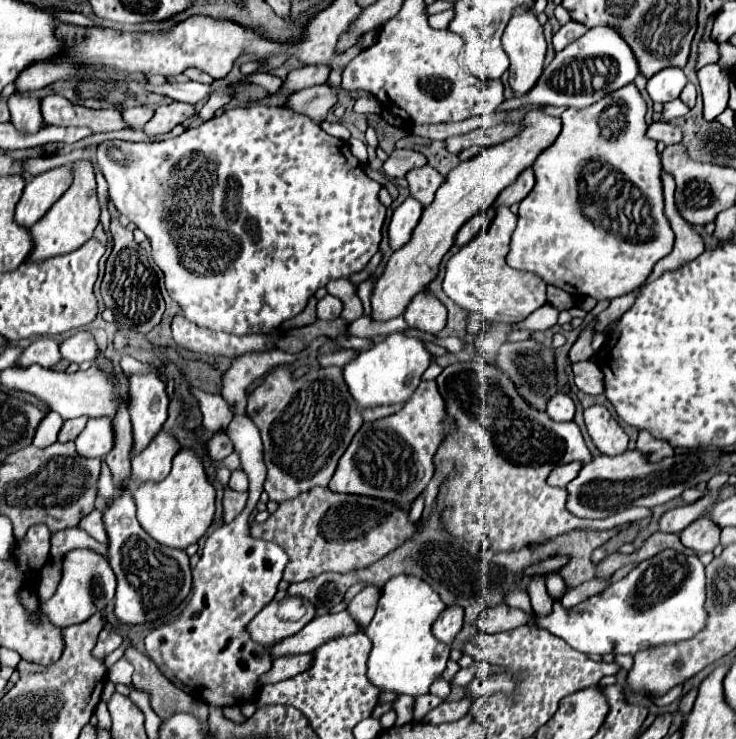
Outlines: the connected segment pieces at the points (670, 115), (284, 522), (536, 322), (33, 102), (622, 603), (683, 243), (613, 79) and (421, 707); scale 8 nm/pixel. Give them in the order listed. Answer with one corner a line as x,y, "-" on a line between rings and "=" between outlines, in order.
675,99
675,101
669,101
663,105
663,121
673,121
677,117
683,117
685,113
689,111
689,107
681,101
681,99
=
315,487
299,497
281,501
279,509
271,513
267,521
251,521
249,527
251,537
273,541
285,549
289,563
283,579
297,583
313,579
325,571
347,573
375,563
413,535
415,523
409,523
407,517
407,511
401,511
397,505
387,501
331,493
327,487
=
540,307
533,312
533,315
529,315
521,325
515,325
515,329
527,329
531,333
547,331
547,329
551,329
557,323
559,313
556,308
=
13,93
9,97
11,123
21,133
37,133
43,117
41,117
41,99
=
661,551
659,555
639,563
627,577
623,577
621,581
611,583
603,593
589,597
587,601
565,609
561,605
561,601
553,603
553,611
545,617
537,617
537,615
527,615
521,609
513,609
509,605
497,605
497,607
489,607
485,609
479,619
477,619
477,629
485,635
493,635
493,633
501,633
501,631
511,631
517,629
521,625
527,625
531,621
537,623
537,627
561,637
567,645
571,645
573,649
585,653
585,655
607,655
607,653
631,653
635,655
637,651
649,649
649,647
659,647
665,643
677,643
677,641
685,641
691,639
695,633
699,633
705,627
705,567
699,561
697,555
683,555
683,553
675,553
675,551
=
663,173
663,191
665,191
665,215
671,223
671,229
675,233
675,247
673,251
661,259
653,273
649,275
647,281
653,281
657,279
661,273
665,271
673,271
689,261
693,261
697,255
703,253
703,239
701,235
693,229
693,225
689,225
679,213
677,213
677,207
675,207
675,201
673,201
673,193
675,193
675,181
671,175
=
593,27
581,39
565,47
557,53
549,67
545,67
537,85
521,99
511,99
511,109
523,103
535,105
561,105
561,107
589,107
593,101
633,83
639,75
637,61
633,57
631,47
623,41
623,37
611,27
=
431,693
427,695
421,695
415,699
415,707
413,707
413,713
415,713
415,721
421,721
431,709
435,709
443,699
441,697
435,697

